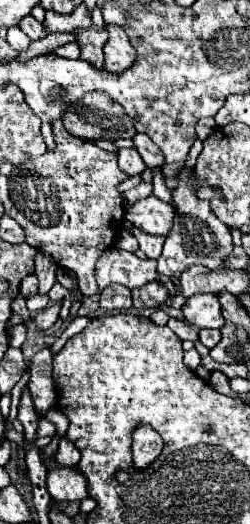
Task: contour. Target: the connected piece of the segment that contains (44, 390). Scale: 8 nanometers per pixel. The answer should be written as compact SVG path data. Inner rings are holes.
M39 350L29 364L29 382L27 388L33 398L35 412L45 418L47 410L55 404L57 392L53 382L53 368L51 368L51 350Z

